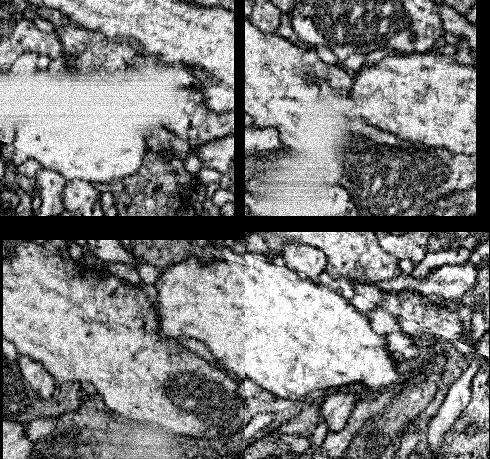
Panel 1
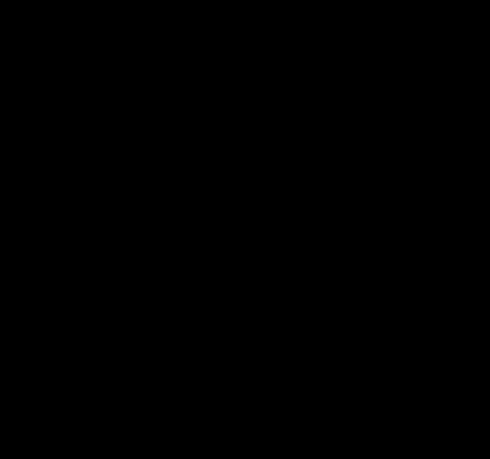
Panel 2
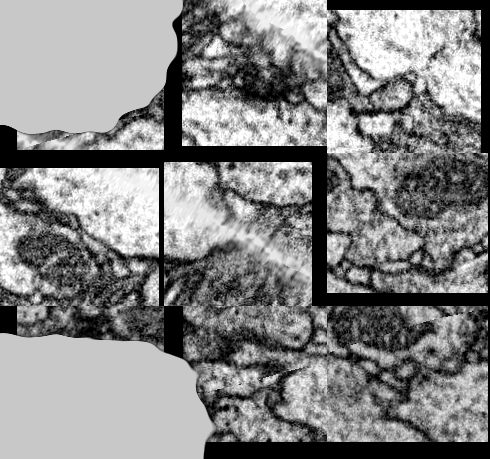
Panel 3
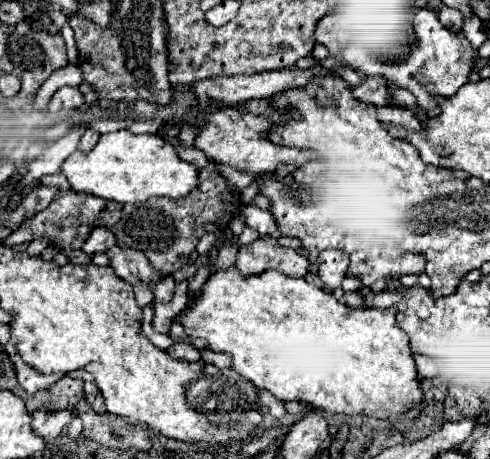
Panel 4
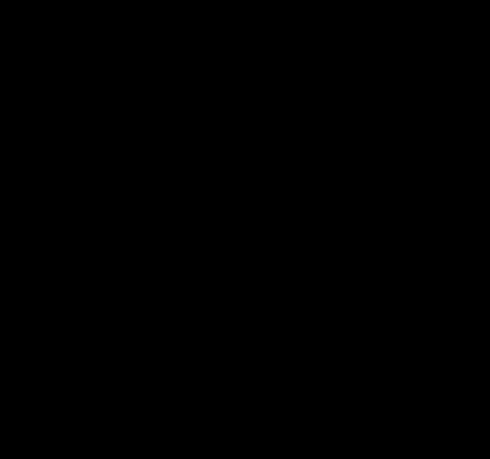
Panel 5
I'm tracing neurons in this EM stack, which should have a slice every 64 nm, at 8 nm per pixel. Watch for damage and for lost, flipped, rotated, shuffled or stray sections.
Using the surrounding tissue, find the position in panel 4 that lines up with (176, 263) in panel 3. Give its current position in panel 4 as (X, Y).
(338, 406)

